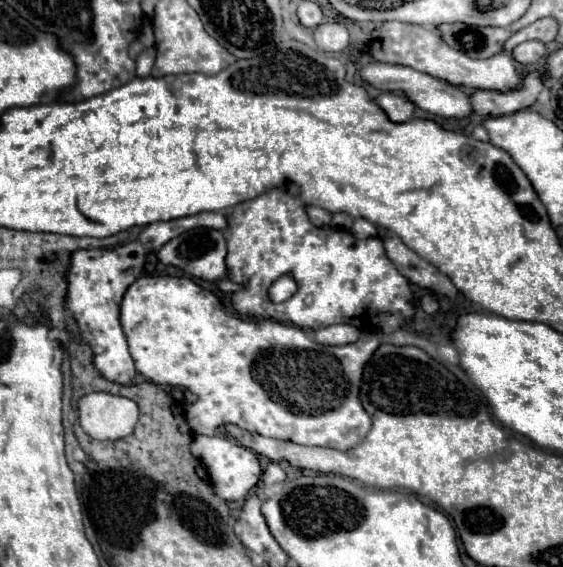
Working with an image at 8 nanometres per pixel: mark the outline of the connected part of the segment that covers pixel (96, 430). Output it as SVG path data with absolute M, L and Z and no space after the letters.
M107 392L85 394L79 400L81 428L95 440L119 440L133 432L137 424L137 404Z

